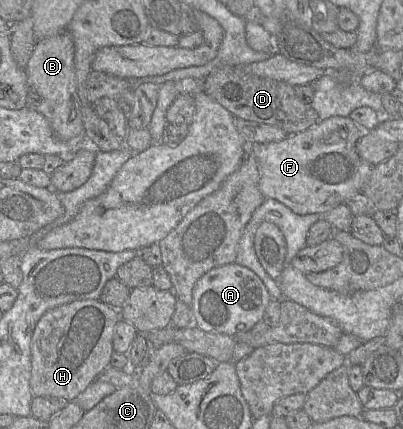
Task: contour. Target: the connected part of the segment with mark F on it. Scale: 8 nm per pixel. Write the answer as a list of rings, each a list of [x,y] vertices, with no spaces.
[[[333,116],[326,120],[319,121],[312,127],[292,134],[288,135],[286,138],[282,139],[281,141],[274,141],[274,142],[268,142],[268,143],[252,143],[252,144],[246,144],[246,153],[247,151],[252,152],[252,154],[256,157],[258,164],[259,164],[259,182],[258,182],[258,188],[262,195],[265,198],[272,198],[276,199],[277,201],[283,203],[286,207],[291,209],[294,213],[299,215],[306,215],[306,214],[324,214],[331,209],[335,208],[341,203],[344,203],[345,200],[351,198],[358,192],[362,190],[362,187],[367,182],[371,170],[374,166],[369,164],[368,162],[364,161],[359,157],[359,155],[356,152],[356,142],[361,137],[361,126],[356,124],[351,118],[349,117],[341,117],[341,116]]]

